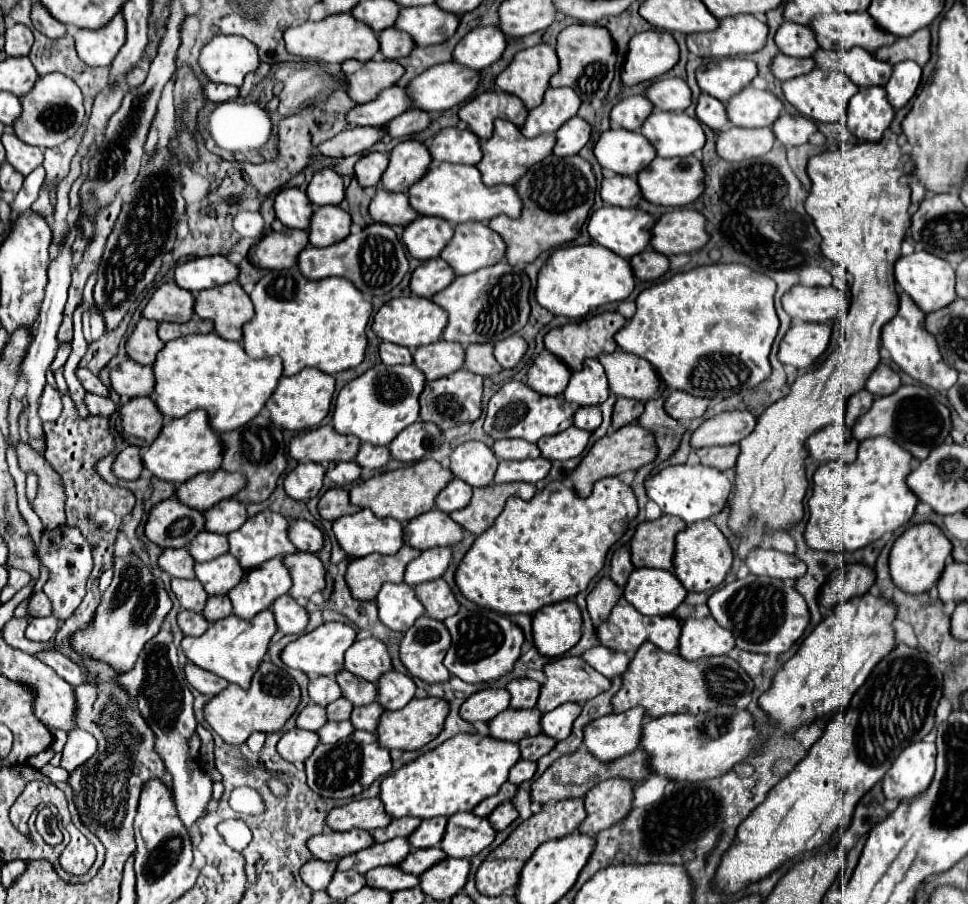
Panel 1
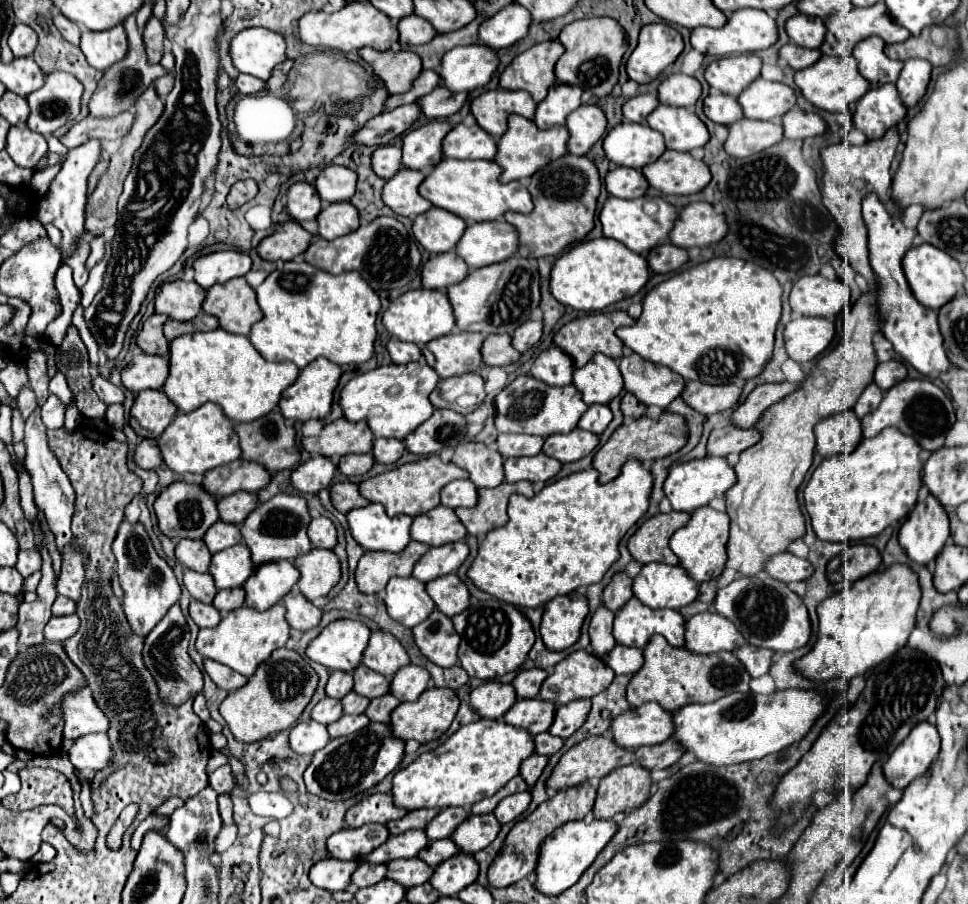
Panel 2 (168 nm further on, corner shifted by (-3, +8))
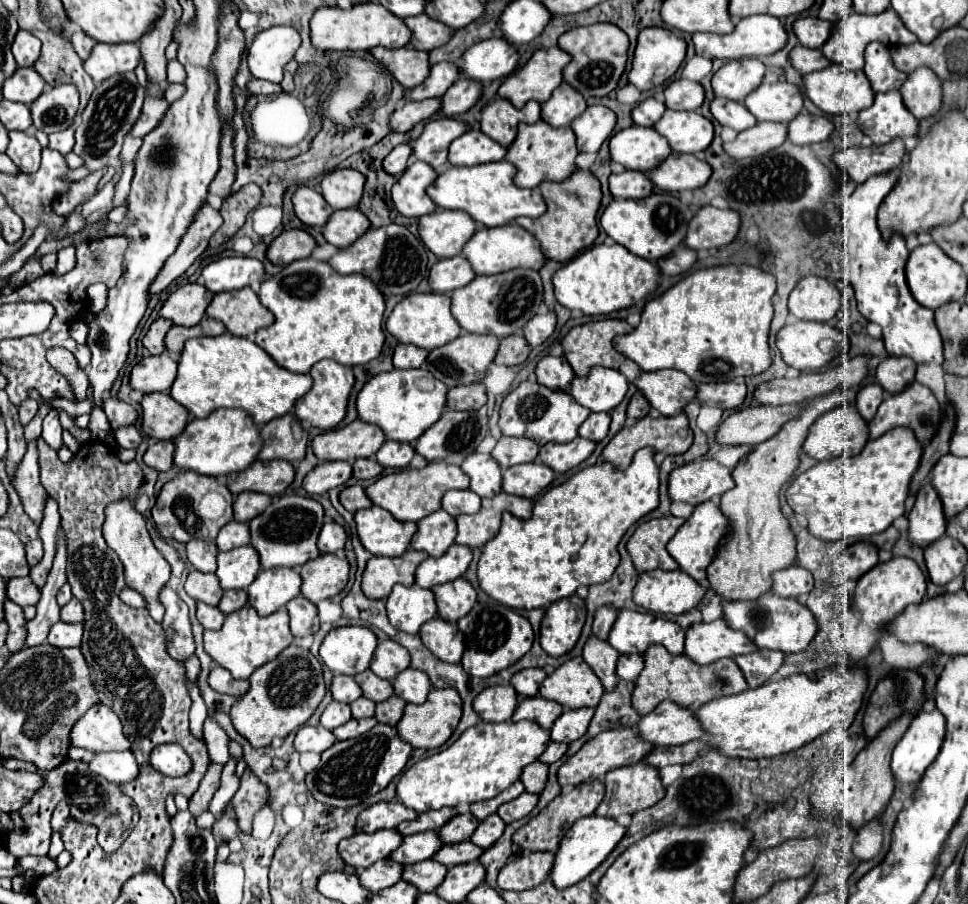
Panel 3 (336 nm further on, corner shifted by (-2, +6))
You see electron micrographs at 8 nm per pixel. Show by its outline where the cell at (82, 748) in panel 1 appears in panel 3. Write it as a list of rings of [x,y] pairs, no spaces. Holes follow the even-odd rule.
[[[131,750],[123,752],[107,752],[107,754],[95,754],[87,762],[89,770],[103,776],[109,782],[123,784],[133,778],[137,778],[137,762]]]

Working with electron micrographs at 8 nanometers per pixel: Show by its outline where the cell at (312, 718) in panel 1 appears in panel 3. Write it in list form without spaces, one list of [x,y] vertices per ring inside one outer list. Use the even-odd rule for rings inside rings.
[[[331,702],[323,714],[321,714],[321,724],[327,728],[327,730],[333,730],[341,724],[345,724],[347,720],[351,720],[351,714],[349,714],[349,704],[345,702]]]

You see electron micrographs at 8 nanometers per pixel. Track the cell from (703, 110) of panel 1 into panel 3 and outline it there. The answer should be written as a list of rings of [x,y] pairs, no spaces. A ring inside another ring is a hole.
[[[713,98],[711,114],[721,126],[729,126],[737,132],[747,130],[747,128],[757,124],[755,116],[749,114],[741,102],[731,102],[727,98]]]

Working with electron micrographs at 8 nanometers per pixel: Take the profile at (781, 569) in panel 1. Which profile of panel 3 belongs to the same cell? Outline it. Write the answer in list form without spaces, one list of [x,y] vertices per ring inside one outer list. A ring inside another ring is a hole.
[[[789,566],[789,570],[777,570],[773,574],[773,592],[783,596],[783,598],[791,598],[791,596],[799,596],[799,594],[807,594],[813,588],[813,576],[809,570],[801,568],[801,566]]]

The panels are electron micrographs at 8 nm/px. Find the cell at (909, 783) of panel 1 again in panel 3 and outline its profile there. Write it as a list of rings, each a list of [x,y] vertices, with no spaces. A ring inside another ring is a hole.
[[[939,710],[933,712],[919,712],[913,722],[909,724],[907,732],[899,740],[899,744],[893,750],[893,760],[891,760],[891,772],[897,782],[919,782],[925,768],[935,760],[939,754],[939,748],[945,738],[945,718]]]

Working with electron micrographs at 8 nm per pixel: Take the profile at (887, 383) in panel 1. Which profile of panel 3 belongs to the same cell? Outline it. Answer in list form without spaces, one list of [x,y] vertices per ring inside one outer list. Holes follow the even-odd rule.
[[[889,356],[877,366],[877,382],[889,394],[897,394],[905,390],[911,382],[915,382],[915,362],[911,358]]]

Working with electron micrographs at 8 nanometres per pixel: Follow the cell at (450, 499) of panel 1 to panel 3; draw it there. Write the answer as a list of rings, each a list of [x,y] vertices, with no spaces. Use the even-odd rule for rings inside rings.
[[[451,490],[443,496],[443,510],[451,516],[477,514],[481,510],[481,498],[473,490]]]

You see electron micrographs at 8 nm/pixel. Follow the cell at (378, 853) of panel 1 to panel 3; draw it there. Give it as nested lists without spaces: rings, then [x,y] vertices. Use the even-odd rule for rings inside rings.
[[[423,832],[403,838],[403,844],[395,852],[391,852],[389,858],[399,864],[415,864],[429,860],[439,848],[441,848],[441,840],[437,832]]]

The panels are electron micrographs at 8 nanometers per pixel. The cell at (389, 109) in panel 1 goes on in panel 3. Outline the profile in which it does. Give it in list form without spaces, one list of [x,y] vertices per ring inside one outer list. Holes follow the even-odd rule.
[[[439,62],[435,66],[431,66],[431,72],[427,76],[427,80],[409,90],[409,94],[405,94],[407,100],[425,100],[425,98],[439,98],[445,94],[445,90],[459,78],[459,70],[455,64],[451,62]]]

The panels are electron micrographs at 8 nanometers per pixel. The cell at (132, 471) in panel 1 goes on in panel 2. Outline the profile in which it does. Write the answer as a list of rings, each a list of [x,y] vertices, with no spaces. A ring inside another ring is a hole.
[[[142,440],[136,448],[134,462],[146,470],[156,470],[158,466],[162,466],[162,454],[156,440]]]

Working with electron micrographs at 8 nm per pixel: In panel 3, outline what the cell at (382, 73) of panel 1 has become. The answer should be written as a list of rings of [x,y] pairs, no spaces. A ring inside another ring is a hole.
[[[403,46],[397,50],[373,48],[371,54],[393,74],[393,78],[403,88],[415,88],[415,86],[423,84],[423,80],[429,74],[427,52],[419,52],[415,48]]]

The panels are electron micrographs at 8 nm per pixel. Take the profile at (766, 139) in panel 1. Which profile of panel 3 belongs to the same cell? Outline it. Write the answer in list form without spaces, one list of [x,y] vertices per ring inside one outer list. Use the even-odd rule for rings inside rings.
[[[757,122],[753,128],[737,134],[733,142],[725,142],[723,148],[731,158],[761,156],[787,140],[787,126],[777,122]]]

